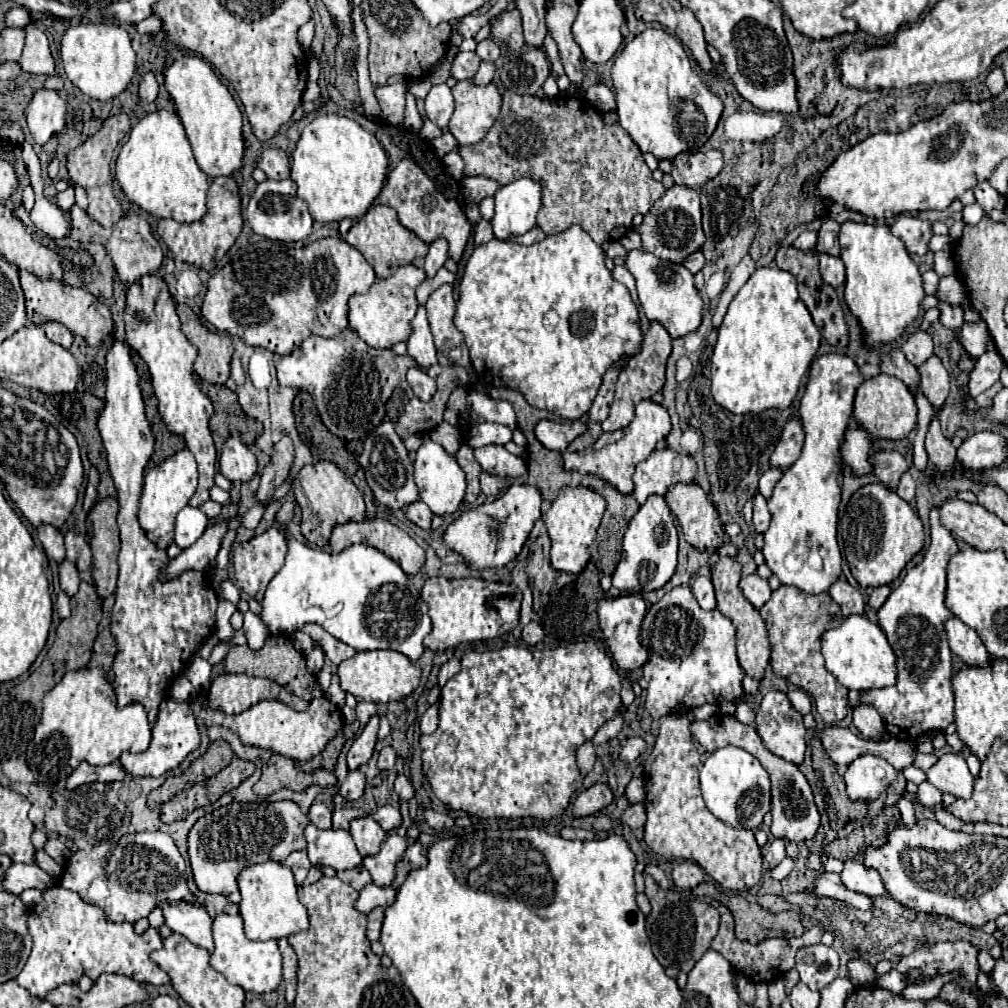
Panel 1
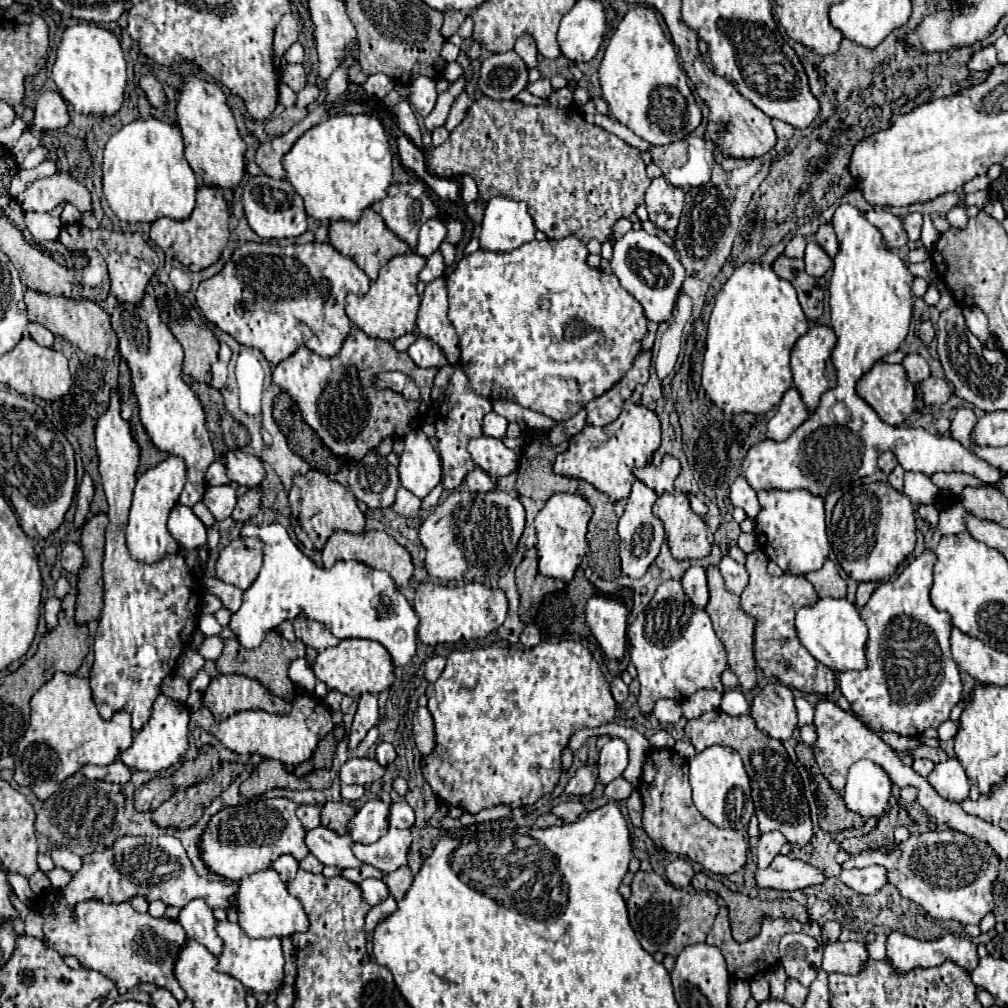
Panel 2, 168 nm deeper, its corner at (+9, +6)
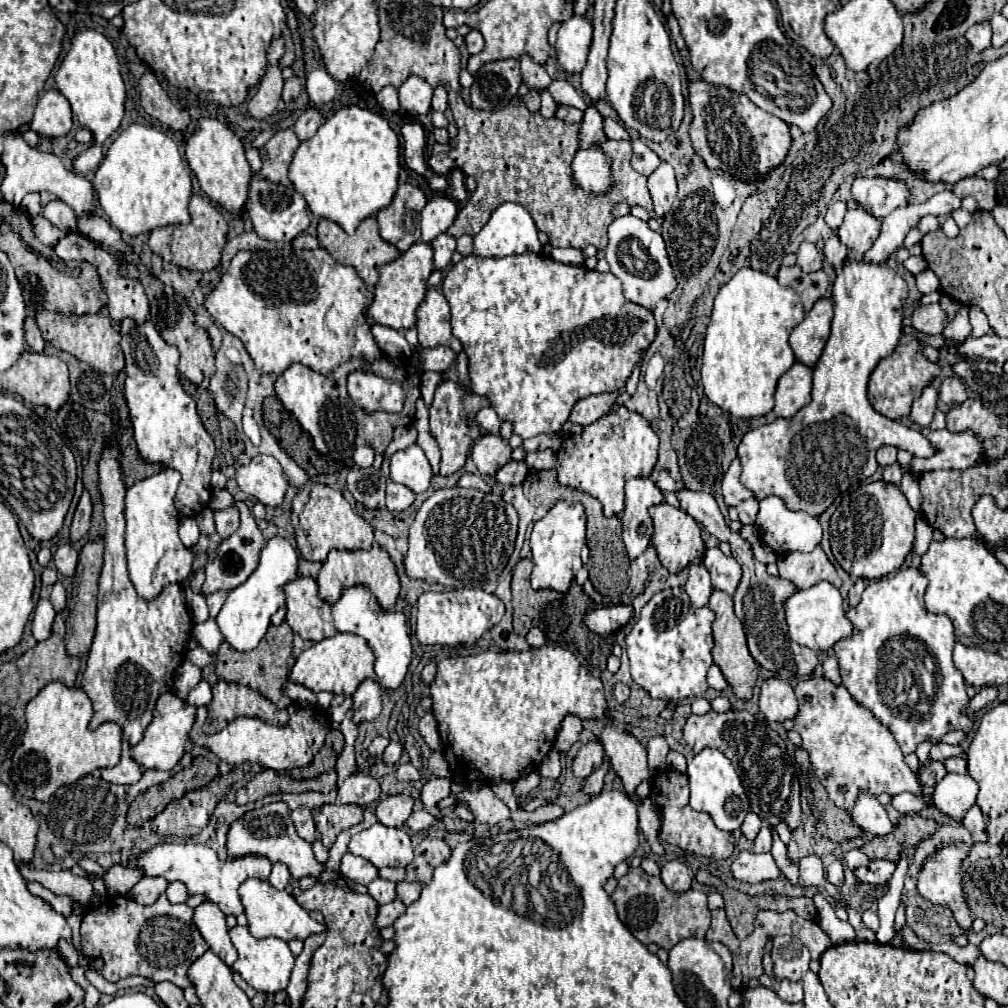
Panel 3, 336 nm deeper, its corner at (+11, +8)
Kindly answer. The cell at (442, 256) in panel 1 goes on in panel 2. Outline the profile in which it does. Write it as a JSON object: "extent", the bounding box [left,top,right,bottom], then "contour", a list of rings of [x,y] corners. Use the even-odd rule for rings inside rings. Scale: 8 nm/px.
{"extent":[416,218,446,258],"contour":[[[430,218],[426,224],[422,224],[418,234],[418,248],[416,252],[424,258],[428,258],[434,250],[438,250],[440,242],[446,238],[446,224],[440,218]]]}

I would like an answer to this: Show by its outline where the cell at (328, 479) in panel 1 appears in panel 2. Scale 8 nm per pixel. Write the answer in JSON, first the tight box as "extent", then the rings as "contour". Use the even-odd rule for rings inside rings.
{"extent":[290,470,366,550],"contour":[[[310,470],[306,476],[296,476],[294,486],[290,490],[290,512],[292,512],[292,526],[296,530],[298,540],[308,548],[308,550],[322,550],[326,546],[326,540],[334,530],[344,530],[352,534],[364,534],[364,524],[366,518],[356,506],[354,494],[334,482],[328,480],[326,474],[318,470]]]}

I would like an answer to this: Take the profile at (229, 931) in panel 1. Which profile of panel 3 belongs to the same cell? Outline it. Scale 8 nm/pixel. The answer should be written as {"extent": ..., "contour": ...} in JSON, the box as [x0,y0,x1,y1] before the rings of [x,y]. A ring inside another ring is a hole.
{"extent":[230,926,294,994],"contour":[[[244,926],[230,928],[230,938],[234,948],[238,950],[238,960],[232,964],[232,970],[238,972],[252,988],[266,994],[276,994],[288,986],[290,970],[294,966],[294,956],[288,948],[288,944],[280,938],[264,938],[256,940]]]}

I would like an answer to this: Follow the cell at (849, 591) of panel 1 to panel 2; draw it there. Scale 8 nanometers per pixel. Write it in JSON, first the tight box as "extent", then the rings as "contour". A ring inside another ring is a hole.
{"extent":[804,560,846,598],"contour":[[[826,560],[820,570],[804,574],[804,578],[814,586],[816,594],[818,594],[820,598],[826,598],[826,596],[844,598],[844,596],[846,596],[846,582],[844,582],[844,578],[840,576],[838,568],[836,568],[830,560]]]}

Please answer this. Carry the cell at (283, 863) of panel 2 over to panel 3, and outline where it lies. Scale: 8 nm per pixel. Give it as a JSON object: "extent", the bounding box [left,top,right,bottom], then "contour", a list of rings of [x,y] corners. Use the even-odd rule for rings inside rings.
{"extent":[268,862,290,890],"contour":[[[282,862],[272,864],[272,874],[270,874],[268,882],[270,882],[274,888],[284,890],[286,884],[288,884],[288,880],[290,880],[290,870],[288,870],[288,866],[284,866]]]}

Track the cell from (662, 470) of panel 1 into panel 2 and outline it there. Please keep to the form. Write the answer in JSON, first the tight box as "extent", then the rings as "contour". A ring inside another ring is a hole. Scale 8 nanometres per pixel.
{"extent":[634,456,680,494],"contour":[[[666,456],[660,466],[654,466],[652,462],[648,462],[644,468],[636,468],[634,474],[640,482],[644,482],[656,494],[672,492],[674,490],[672,482],[680,474],[680,462],[674,456]]]}

